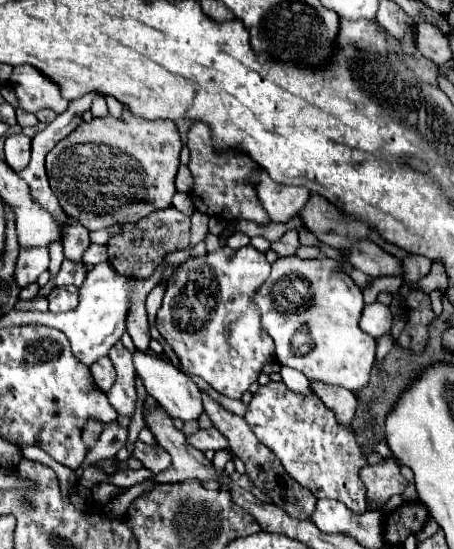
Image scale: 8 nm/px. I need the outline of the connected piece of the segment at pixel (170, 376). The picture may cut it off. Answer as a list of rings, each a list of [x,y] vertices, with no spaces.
[[[134,351],[132,359],[134,359],[136,373],[142,377],[148,395],[152,395],[172,417],[178,417],[182,421],[194,421],[202,415],[202,411],[204,411],[202,409],[202,393],[200,393],[198,385],[188,375],[178,371],[168,359],[152,357],[142,351]]]

